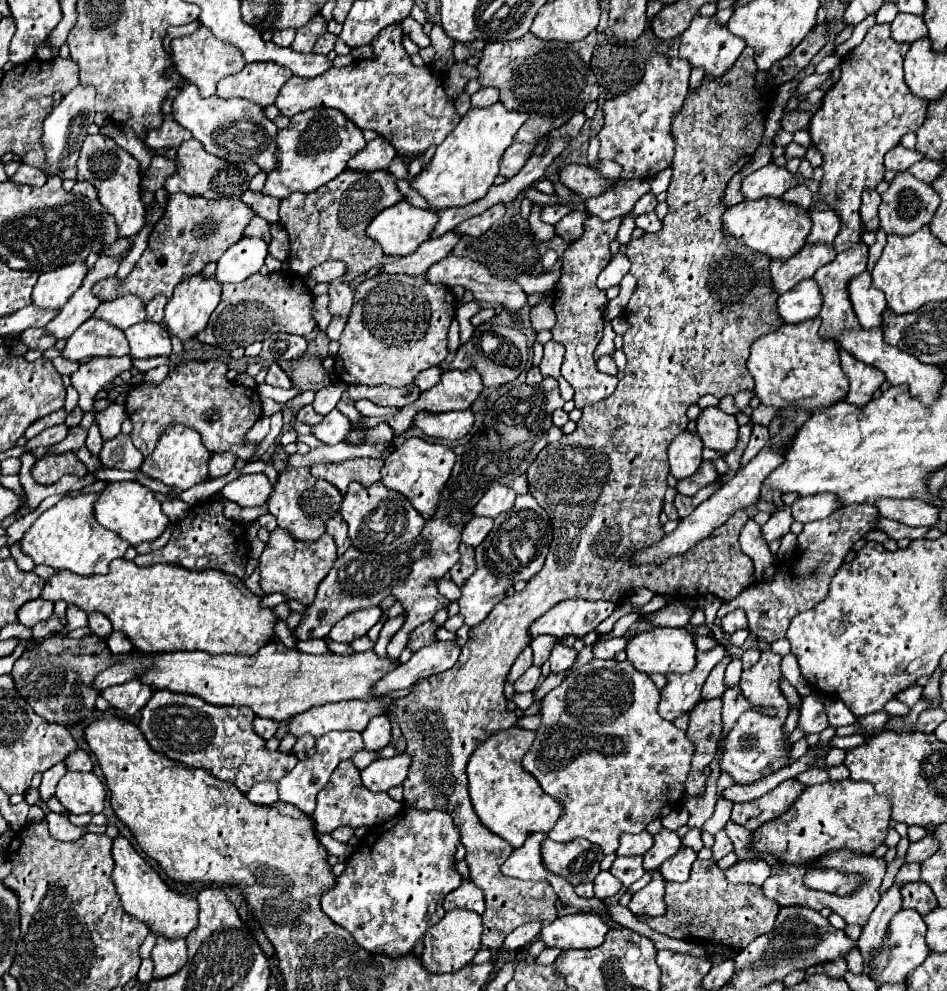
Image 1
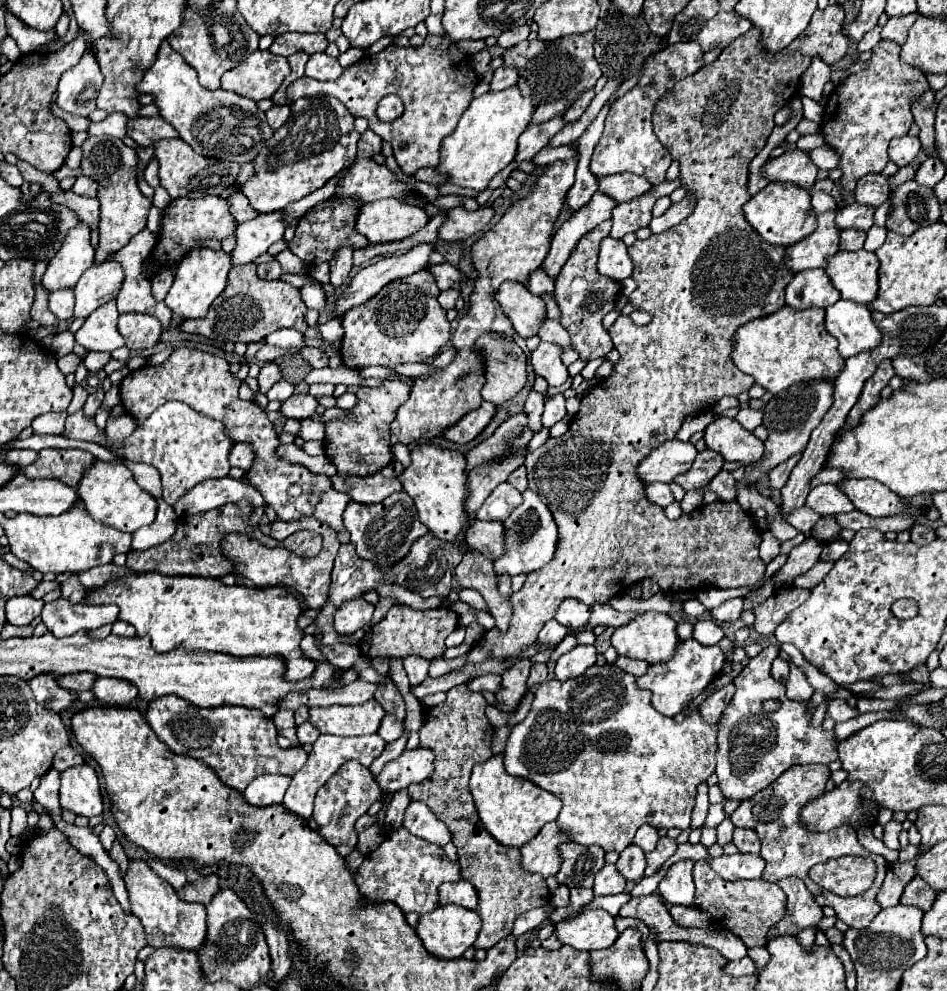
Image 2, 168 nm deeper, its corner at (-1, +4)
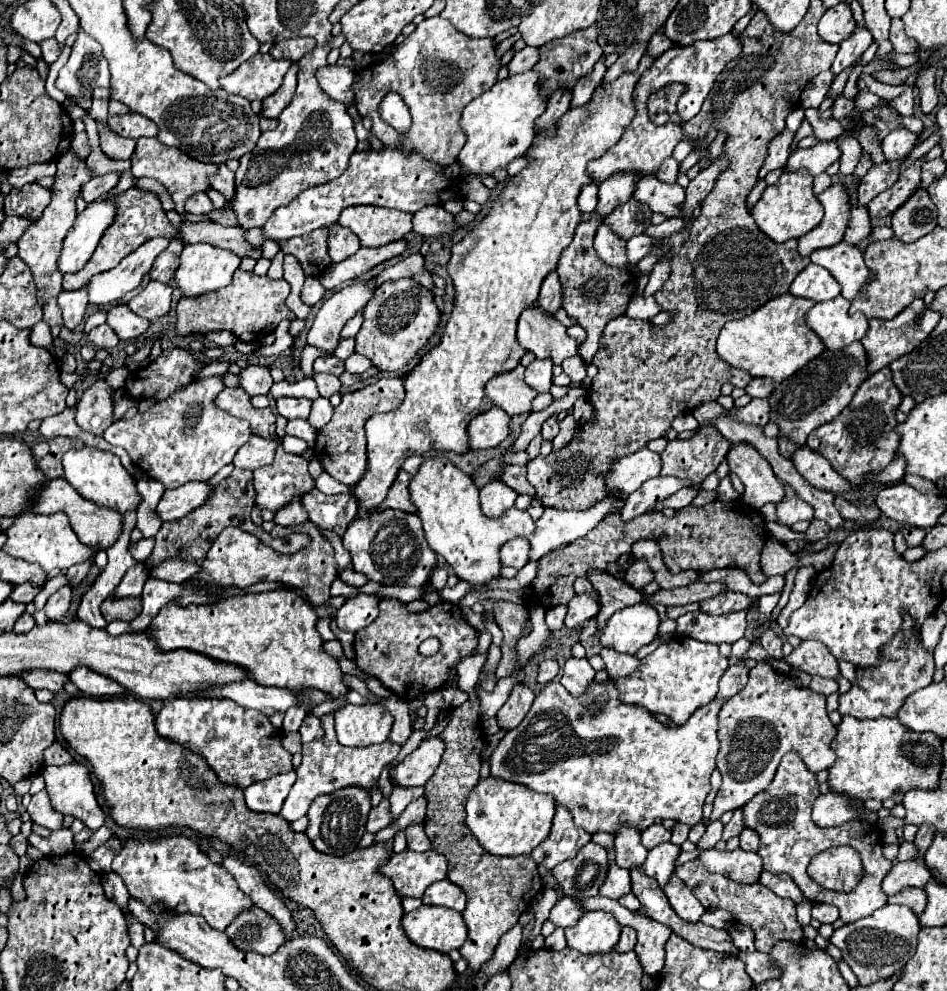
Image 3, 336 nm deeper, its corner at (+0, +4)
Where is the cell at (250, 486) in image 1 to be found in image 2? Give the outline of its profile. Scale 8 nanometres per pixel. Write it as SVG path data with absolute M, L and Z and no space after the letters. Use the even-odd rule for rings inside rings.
M225 476L223 480L207 480L203 484L197 484L191 492L187 492L179 502L175 502L175 512L183 514L197 514L197 512L207 512L213 508L219 508L227 502L239 502L239 500L249 500L251 506L263 506L263 496L259 488L255 488L249 482L243 480L233 480Z

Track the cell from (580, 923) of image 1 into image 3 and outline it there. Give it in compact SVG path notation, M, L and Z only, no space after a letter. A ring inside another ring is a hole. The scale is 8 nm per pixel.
M586 912L578 924L566 928L566 940L570 948L582 954L608 952L620 940L620 924L608 912Z

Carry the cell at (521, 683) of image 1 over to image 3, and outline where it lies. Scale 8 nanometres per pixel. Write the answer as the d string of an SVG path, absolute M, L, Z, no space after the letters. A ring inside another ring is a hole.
M544 660L540 664L540 670L538 670L538 682L548 684L556 678L556 674L558 674L558 662L556 660Z

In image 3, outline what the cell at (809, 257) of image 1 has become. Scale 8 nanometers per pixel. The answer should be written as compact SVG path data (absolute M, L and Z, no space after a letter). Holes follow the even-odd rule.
M842 184L828 186L822 194L818 194L818 200L824 206L824 218L812 232L798 240L798 252L802 256L810 256L810 252L818 248L828 248L842 242L848 228L852 204Z

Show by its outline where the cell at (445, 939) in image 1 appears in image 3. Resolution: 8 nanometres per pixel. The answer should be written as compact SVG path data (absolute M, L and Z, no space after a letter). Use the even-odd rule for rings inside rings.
M420 906L402 916L402 928L412 944L448 954L466 940L462 914L442 906Z

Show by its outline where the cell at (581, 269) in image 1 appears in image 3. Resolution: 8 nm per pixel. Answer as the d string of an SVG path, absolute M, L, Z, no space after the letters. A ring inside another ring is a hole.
M590 218L578 224L574 232L574 240L564 248L560 262L558 262L558 276L564 290L564 310L570 318L578 320L578 324L588 332L586 342L580 344L580 356L582 360L590 362L592 356L598 350L598 340L602 336L604 326L608 320L618 318L626 312L630 298L636 292L636 276L632 272L618 272L618 268L606 268L602 260L598 260L598 254L594 252L594 230L602 224L600 218Z

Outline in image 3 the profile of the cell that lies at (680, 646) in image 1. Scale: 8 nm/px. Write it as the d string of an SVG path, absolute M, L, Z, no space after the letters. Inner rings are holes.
M640 602L634 606L626 606L608 618L606 628L600 630L600 644L606 648L614 648L616 652L622 652L622 654L634 654L636 650L640 650L642 646L650 644L656 638L658 622L660 622L658 612L650 604Z

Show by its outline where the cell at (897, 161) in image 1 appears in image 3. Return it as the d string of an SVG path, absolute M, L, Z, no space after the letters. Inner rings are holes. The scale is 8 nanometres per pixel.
M896 128L894 132L890 132L884 140L882 140L882 154L886 160L896 160L902 158L904 154L908 154L914 148L916 142L916 134L906 130L906 128Z

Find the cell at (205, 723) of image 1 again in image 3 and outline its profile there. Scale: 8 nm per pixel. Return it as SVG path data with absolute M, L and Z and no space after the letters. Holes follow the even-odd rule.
M164 700L164 708L156 716L156 730L160 736L204 756L222 782L236 784L242 790L254 782L292 770L292 754L280 742L282 730L274 728L262 712L242 708L232 700Z

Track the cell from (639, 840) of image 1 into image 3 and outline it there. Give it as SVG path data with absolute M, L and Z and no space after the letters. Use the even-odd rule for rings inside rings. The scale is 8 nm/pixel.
M652 824L646 830L642 830L642 844L648 850L652 850L654 846L658 846L662 842L668 842L668 840L670 840L670 830L664 828L662 824Z

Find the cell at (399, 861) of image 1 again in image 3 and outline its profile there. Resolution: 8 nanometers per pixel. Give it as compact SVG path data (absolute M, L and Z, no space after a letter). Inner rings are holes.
M404 850L400 854L392 854L392 858L380 868L384 876L388 876L400 896L420 898L424 890L438 880L446 878L448 862L438 852L412 852Z

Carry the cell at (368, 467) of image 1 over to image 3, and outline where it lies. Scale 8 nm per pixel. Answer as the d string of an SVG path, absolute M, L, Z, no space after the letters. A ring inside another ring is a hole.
M400 470L398 474L398 480L394 480L386 500L380 504L378 510L386 510L386 508L392 508L392 510L402 510L402 512L416 512L414 504L410 502L410 490L408 490L408 484L410 484L412 476L404 470Z

